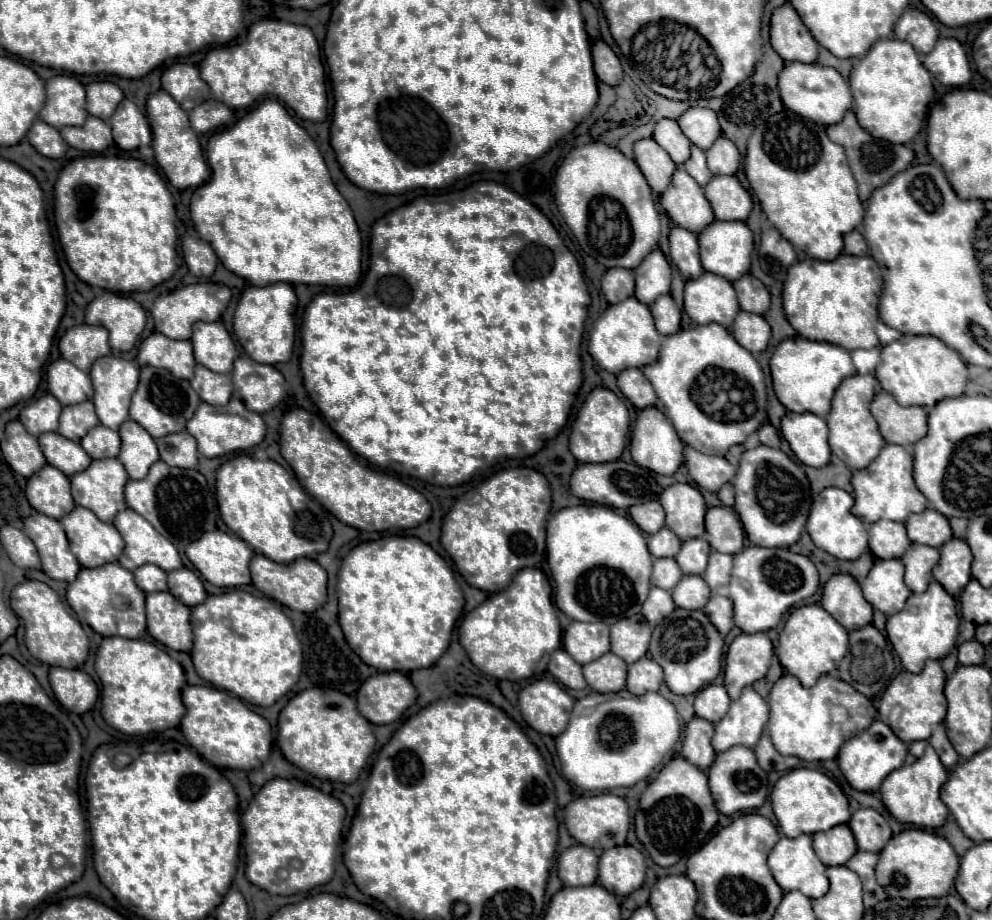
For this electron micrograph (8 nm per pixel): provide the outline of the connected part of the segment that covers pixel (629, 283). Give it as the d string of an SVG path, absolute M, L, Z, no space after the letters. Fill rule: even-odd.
M607 270L601 280L601 290L609 304L623 302L623 298L633 296L635 276L631 270Z

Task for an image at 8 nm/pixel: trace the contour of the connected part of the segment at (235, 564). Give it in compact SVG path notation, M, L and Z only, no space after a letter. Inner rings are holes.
M213 530L213 532L205 532L199 540L191 542L189 548L185 550L187 558L193 562L193 566L201 572L201 576L211 582L213 586L243 586L243 584L251 584L251 574L249 574L249 562L253 558L253 548L247 546L247 542L243 542L239 536L231 534L231 532L221 532L221 530Z

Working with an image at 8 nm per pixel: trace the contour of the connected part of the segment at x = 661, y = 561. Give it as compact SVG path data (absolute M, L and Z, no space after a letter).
M657 558L653 562L653 574L651 574L653 586L659 586L663 590L673 590L681 580L681 576L683 572L679 570L679 564L673 558Z

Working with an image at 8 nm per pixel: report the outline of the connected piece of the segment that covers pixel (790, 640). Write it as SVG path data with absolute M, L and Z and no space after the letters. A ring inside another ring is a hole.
M809 604L793 610L779 634L779 662L785 672L797 676L803 686L813 686L819 676L833 674L849 650L847 630L823 610L821 604Z

